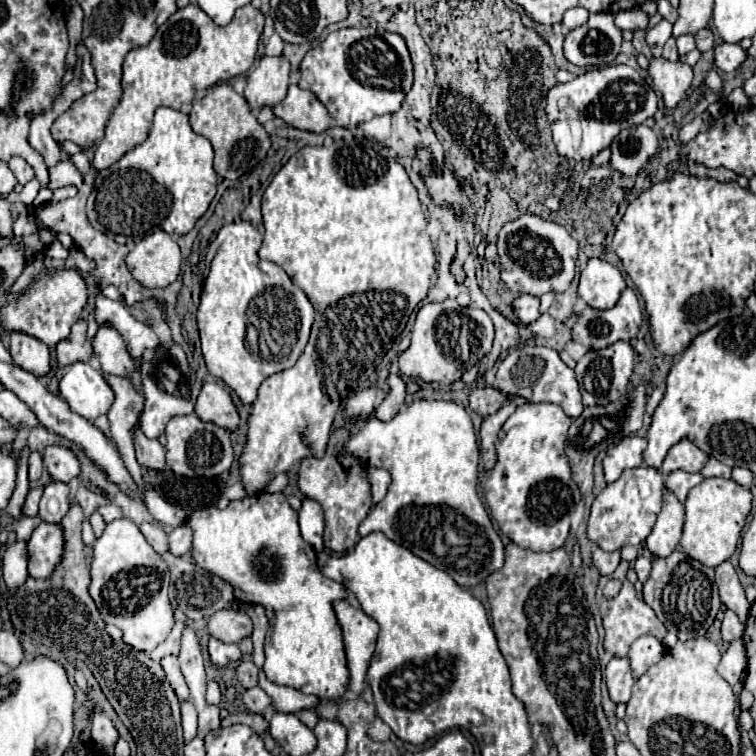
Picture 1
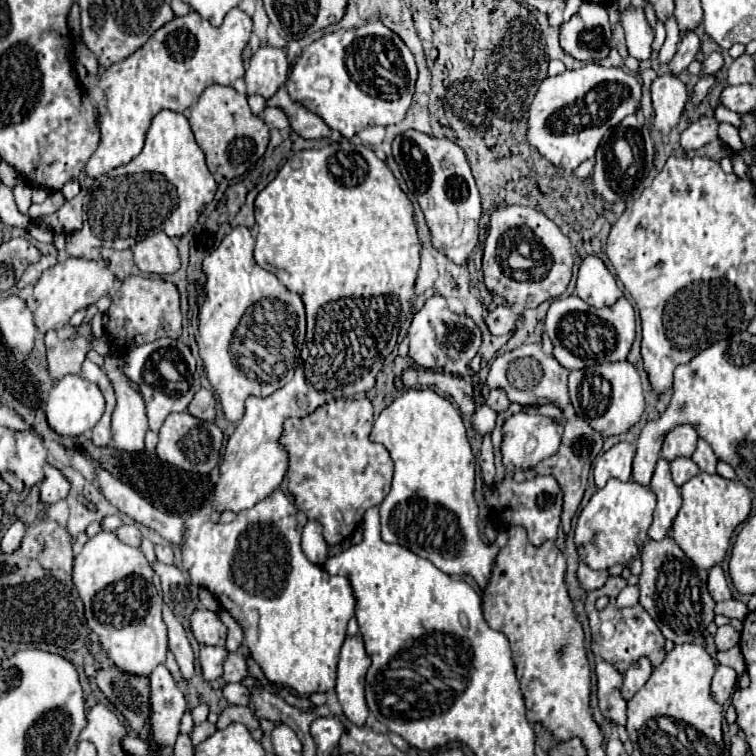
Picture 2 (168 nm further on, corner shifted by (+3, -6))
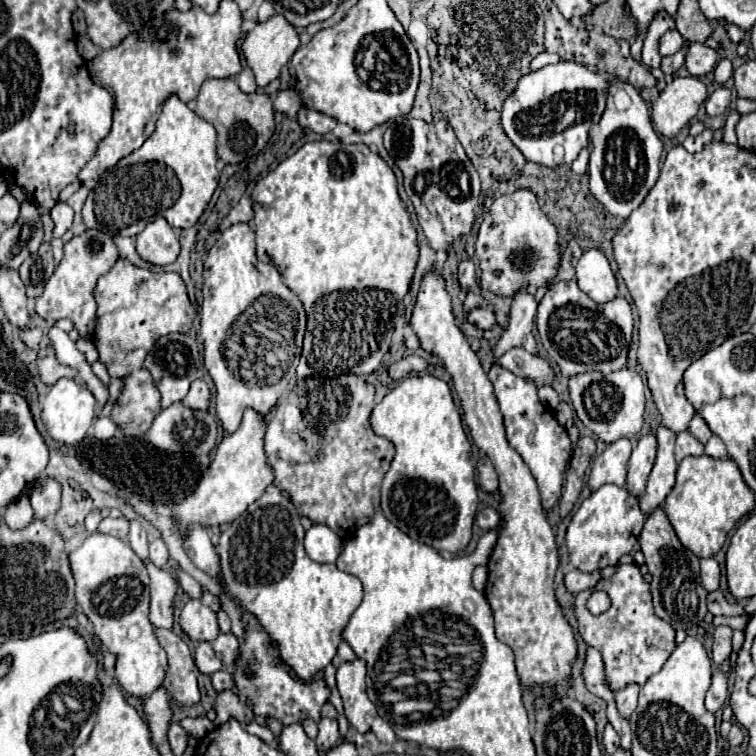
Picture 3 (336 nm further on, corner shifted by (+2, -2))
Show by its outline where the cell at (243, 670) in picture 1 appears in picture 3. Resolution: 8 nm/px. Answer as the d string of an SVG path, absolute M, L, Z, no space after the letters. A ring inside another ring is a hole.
M220 633L220 635L214 639L212 647L214 647L216 657L218 657L222 663L226 663L226 665L232 665L232 663L234 663L234 659L236 659L236 655L238 655L238 639L234 637L234 633Z

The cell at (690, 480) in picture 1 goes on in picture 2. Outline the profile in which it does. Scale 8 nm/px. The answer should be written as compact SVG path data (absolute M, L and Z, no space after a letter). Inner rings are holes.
M679 457L675 461L671 461L671 473L673 473L673 481L677 487L681 487L687 479L695 477L699 473L699 467L687 459L687 457Z

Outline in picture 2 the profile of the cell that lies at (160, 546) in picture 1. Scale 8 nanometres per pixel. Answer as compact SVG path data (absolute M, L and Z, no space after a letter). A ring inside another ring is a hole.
M121 525L115 533L117 533L117 537L119 537L123 543L133 545L133 547L139 547L139 543L141 543L141 539L143 539L143 533L139 531L137 525Z

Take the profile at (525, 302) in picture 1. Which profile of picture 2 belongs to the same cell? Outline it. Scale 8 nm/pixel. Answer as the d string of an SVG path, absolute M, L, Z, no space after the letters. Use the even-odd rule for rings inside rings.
M499 305L497 309L493 309L489 313L489 317L485 321L493 335L505 335L505 333L513 331L515 325L523 321L523 317L519 313L515 313L509 305Z

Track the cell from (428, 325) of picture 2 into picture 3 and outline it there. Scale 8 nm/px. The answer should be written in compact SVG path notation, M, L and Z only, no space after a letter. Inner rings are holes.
M430 271L422 277L410 327L420 337L422 349L444 361L446 371L452 375L456 393L460 395L464 421L470 429L470 435L478 449L492 459L500 477L498 511L504 525L488 561L488 583L484 589L484 595L494 611L496 637L514 651L516 671L524 687L534 683L550 685L562 697L564 681L570 677L570 661L576 657L576 639L552 589L558 567L554 533L546 521L544 509L540 505L540 493L532 473L528 471L528 465L506 441L502 415L492 393L492 383L486 377L476 353L470 349L466 337L454 323L450 293L446 291L446 283L440 273Z

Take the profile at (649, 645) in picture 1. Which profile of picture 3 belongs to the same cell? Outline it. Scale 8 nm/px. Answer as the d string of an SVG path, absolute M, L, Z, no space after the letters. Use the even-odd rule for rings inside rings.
M628 685L616 693L616 707L624 719L632 715L636 705L638 705L638 685Z

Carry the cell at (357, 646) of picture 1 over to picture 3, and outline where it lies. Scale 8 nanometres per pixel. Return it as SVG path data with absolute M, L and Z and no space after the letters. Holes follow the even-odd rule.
M360 659L342 663L338 667L336 679L350 725L360 733L368 733L376 717L376 707L366 695L366 663Z

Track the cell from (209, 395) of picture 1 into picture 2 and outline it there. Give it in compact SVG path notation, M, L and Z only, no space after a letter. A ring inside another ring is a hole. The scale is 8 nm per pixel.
M199 389L189 405L189 413L197 419L203 419L203 421L209 421L213 423L215 421L215 415L217 415L217 409L215 409L217 401L215 401L215 395L209 391L209 389Z

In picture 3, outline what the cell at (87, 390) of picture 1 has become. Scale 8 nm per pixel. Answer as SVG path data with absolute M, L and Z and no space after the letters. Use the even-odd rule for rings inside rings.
M60 379L50 387L50 391L46 395L42 421L44 421L48 433L52 435L54 441L74 445L74 443L80 443L84 439L88 427L92 425L92 421L96 417L94 407L96 407L96 399L82 383L78 383L74 379Z

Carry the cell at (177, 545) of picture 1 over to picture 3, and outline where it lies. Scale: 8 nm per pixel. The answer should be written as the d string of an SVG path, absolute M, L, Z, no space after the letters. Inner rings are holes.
M156 539L154 543L150 543L150 561L156 565L156 567L164 567L168 563L170 555L168 555L168 547L162 539Z

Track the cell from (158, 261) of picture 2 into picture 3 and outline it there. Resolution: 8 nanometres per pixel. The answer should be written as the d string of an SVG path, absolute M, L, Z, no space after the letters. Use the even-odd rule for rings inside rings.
M156 219L136 235L136 251L144 261L152 265L168 265L176 261L180 243L168 221Z

